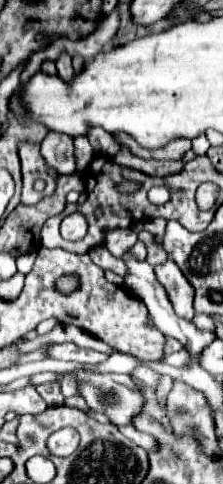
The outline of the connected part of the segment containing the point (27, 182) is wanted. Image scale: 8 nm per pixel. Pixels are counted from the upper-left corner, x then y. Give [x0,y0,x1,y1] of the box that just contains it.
[19,143,59,205]

